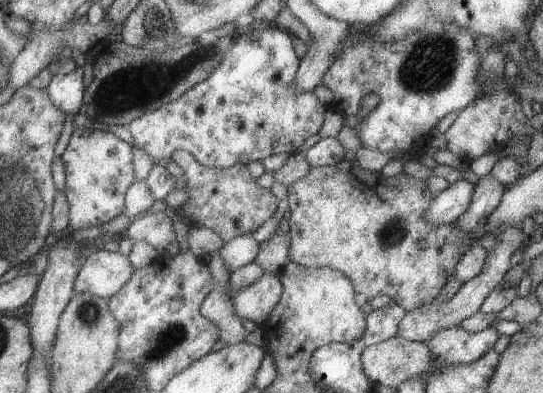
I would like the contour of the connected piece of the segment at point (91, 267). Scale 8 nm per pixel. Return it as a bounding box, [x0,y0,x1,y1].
[73,249,134,298]

